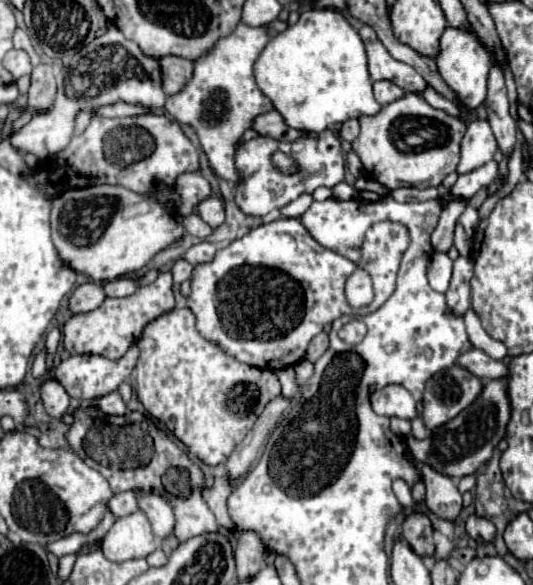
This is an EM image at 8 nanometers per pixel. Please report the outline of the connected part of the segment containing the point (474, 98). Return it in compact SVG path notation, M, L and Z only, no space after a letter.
M446 27L444 35L440 37L440 53L436 57L436 65L438 65L438 71L444 79L444 83L448 83L448 87L452 87L452 91L456 91L456 99L460 99L460 103L456 103L456 105L462 113L472 113L476 107L480 107L484 103L490 59L488 59L486 49L478 43L476 35L466 33L462 29Z

